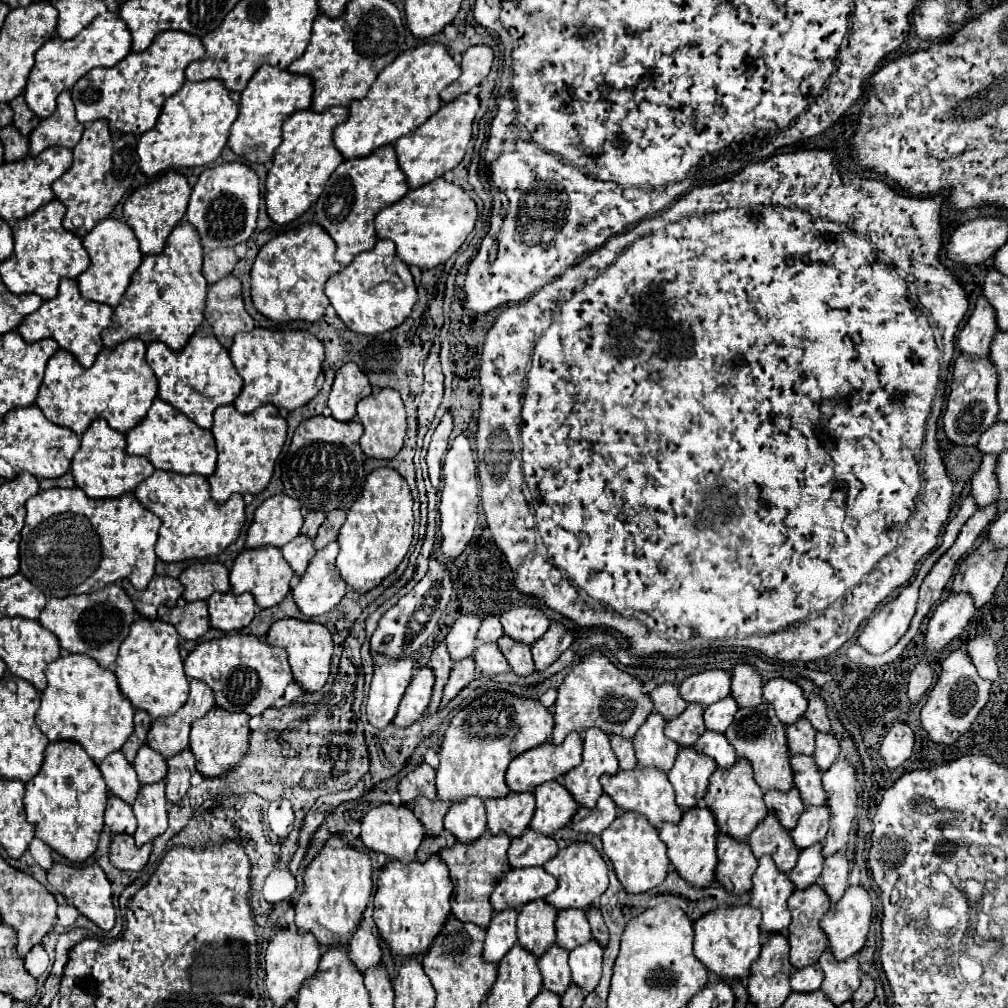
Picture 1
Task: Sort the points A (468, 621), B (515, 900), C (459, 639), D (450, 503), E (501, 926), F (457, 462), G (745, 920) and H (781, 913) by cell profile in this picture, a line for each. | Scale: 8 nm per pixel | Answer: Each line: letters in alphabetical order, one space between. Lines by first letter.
A C
B
D F
E
G
H

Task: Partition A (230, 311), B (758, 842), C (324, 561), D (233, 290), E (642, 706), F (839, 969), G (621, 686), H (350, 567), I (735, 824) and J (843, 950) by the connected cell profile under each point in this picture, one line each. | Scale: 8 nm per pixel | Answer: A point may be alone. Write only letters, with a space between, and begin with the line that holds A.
A D
B
C
E G
F
H
I
J

